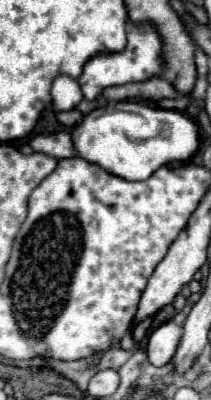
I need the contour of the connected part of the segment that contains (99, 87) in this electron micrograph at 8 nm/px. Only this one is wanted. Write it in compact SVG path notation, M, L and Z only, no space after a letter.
M131 21L127 23L127 49L121 53L109 53L109 55L95 55L93 59L87 61L81 77L77 79L83 91L83 97L87 101L97 99L105 87L111 85L123 85L131 81L141 81L141 79L151 79L153 75L161 75L161 41L157 33L149 27L135 27Z

